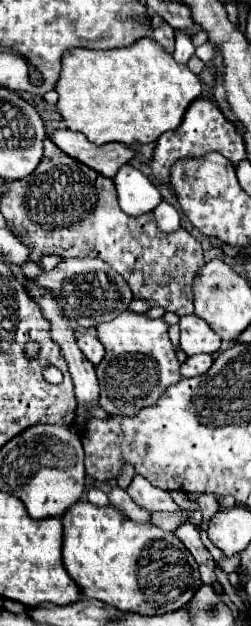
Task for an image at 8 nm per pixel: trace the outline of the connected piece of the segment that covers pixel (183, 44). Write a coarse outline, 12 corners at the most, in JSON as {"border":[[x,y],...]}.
{"border":[[175,31],[173,57],[187,63],[193,53],[191,37],[183,31]]}

